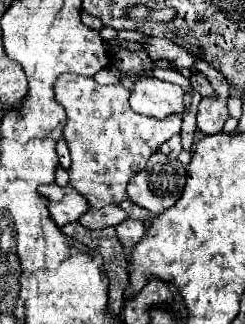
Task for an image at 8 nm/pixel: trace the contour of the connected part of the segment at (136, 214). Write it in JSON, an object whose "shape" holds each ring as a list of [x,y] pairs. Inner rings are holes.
{"shape":[[[125,200],[125,202],[121,202],[119,206],[121,206],[121,208],[127,212],[127,216],[129,216],[129,218],[143,220],[143,222],[149,218],[149,212],[147,212],[145,208],[141,208],[141,206],[135,206],[131,200]]]}

